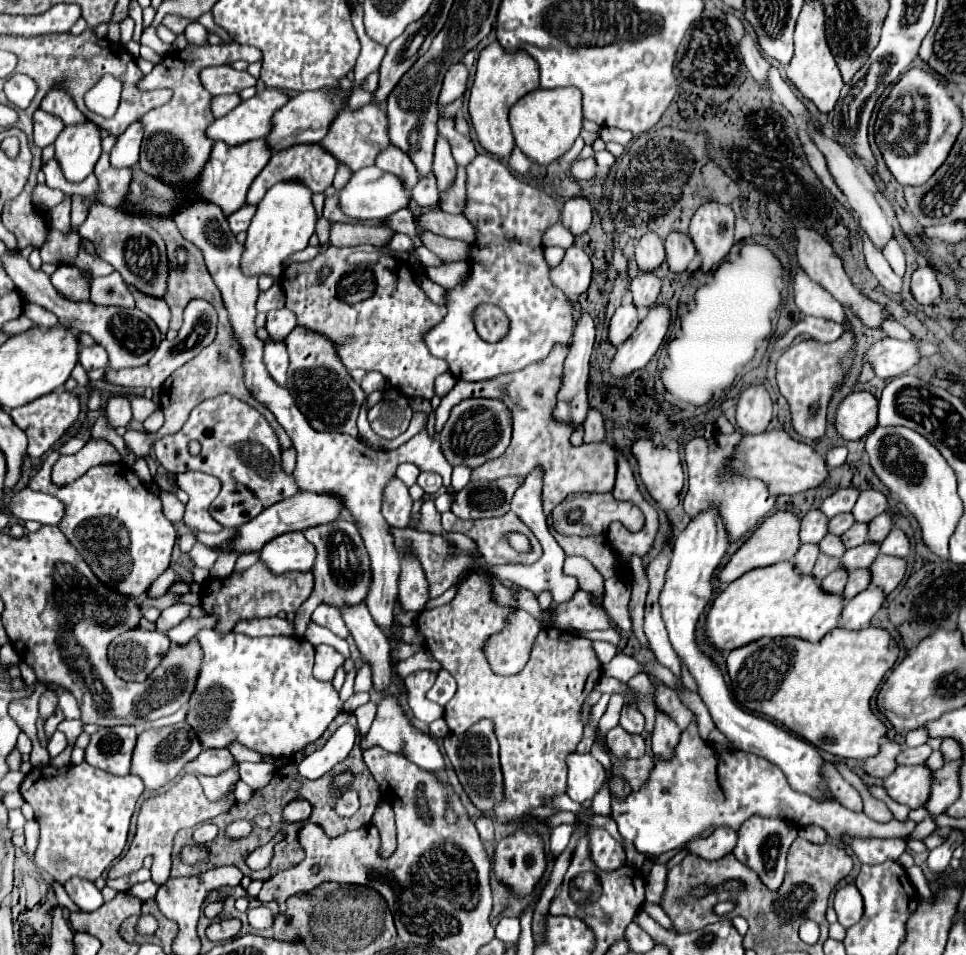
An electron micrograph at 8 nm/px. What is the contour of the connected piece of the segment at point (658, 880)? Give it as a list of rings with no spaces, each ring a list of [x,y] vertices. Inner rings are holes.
[[[655,864],[649,878],[647,878],[647,884],[645,884],[645,890],[647,890],[647,900],[649,902],[655,902],[659,904],[661,900],[661,892],[665,890],[665,876],[667,876],[667,870],[663,864]]]

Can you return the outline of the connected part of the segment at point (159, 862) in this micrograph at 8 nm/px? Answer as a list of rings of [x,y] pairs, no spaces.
[[[185,774],[177,784],[173,784],[167,792],[161,792],[157,796],[147,798],[141,804],[139,816],[137,816],[137,834],[127,850],[127,854],[113,864],[113,868],[108,872],[108,877],[117,879],[128,875],[141,868],[143,859],[146,856],[153,856],[153,864],[151,867],[151,879],[159,886],[163,885],[170,877],[170,870],[172,866],[172,849],[173,836],[187,826],[197,826],[201,822],[211,820],[213,816],[219,816],[223,812],[229,812],[229,808],[235,804],[235,796],[223,796],[217,802],[211,802],[199,780],[193,774]]]

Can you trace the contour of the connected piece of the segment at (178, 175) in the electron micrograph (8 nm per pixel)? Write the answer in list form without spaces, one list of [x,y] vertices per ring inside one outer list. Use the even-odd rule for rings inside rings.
[[[203,44],[203,46],[187,46],[185,50],[175,50],[167,54],[159,64],[153,66],[153,70],[139,82],[141,90],[155,90],[155,88],[171,88],[173,98],[147,112],[141,118],[141,124],[145,126],[145,138],[141,144],[141,160],[139,168],[143,172],[149,172],[149,176],[157,176],[159,180],[165,180],[167,186],[177,188],[181,192],[191,192],[193,186],[197,186],[197,180],[201,176],[201,168],[205,168],[205,162],[211,156],[213,140],[205,136],[205,128],[215,120],[211,112],[211,100],[213,94],[205,90],[201,84],[201,70],[209,66],[227,66],[235,60],[245,60],[252,64],[262,60],[262,52],[251,46],[241,44]]]

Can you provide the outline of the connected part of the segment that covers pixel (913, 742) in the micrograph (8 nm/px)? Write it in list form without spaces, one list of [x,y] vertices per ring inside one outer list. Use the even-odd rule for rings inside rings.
[[[923,726],[923,728],[919,728],[919,730],[909,732],[905,738],[907,738],[907,746],[909,746],[909,748],[921,746],[921,744],[925,744],[925,742],[929,740],[929,736],[927,736],[927,732],[925,732],[925,726]]]

